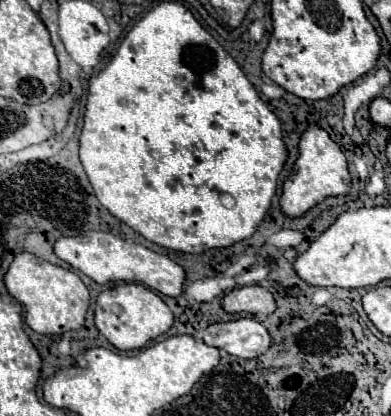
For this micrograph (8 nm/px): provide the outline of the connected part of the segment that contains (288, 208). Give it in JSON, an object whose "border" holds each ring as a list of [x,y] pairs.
{"border":[[[309,126],[299,142],[299,158],[291,176],[283,184],[281,210],[289,218],[299,218],[329,196],[345,196],[351,188],[351,176],[347,170],[347,158],[341,148],[319,126]]]}

